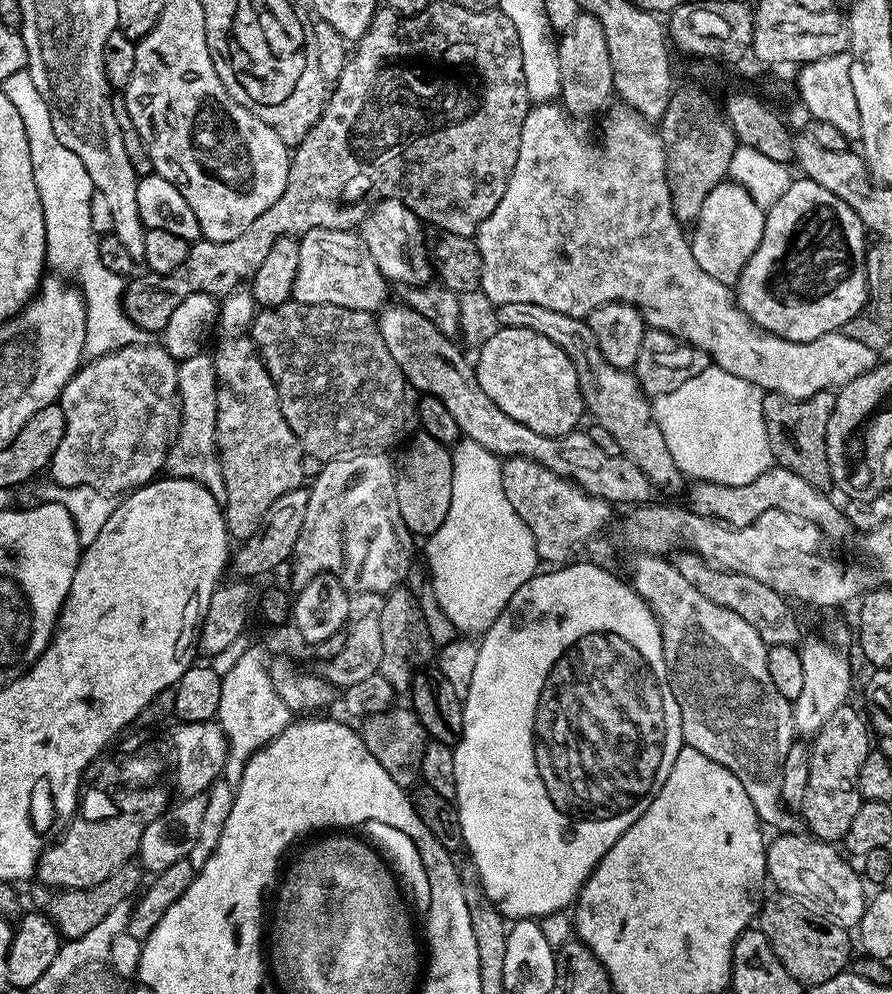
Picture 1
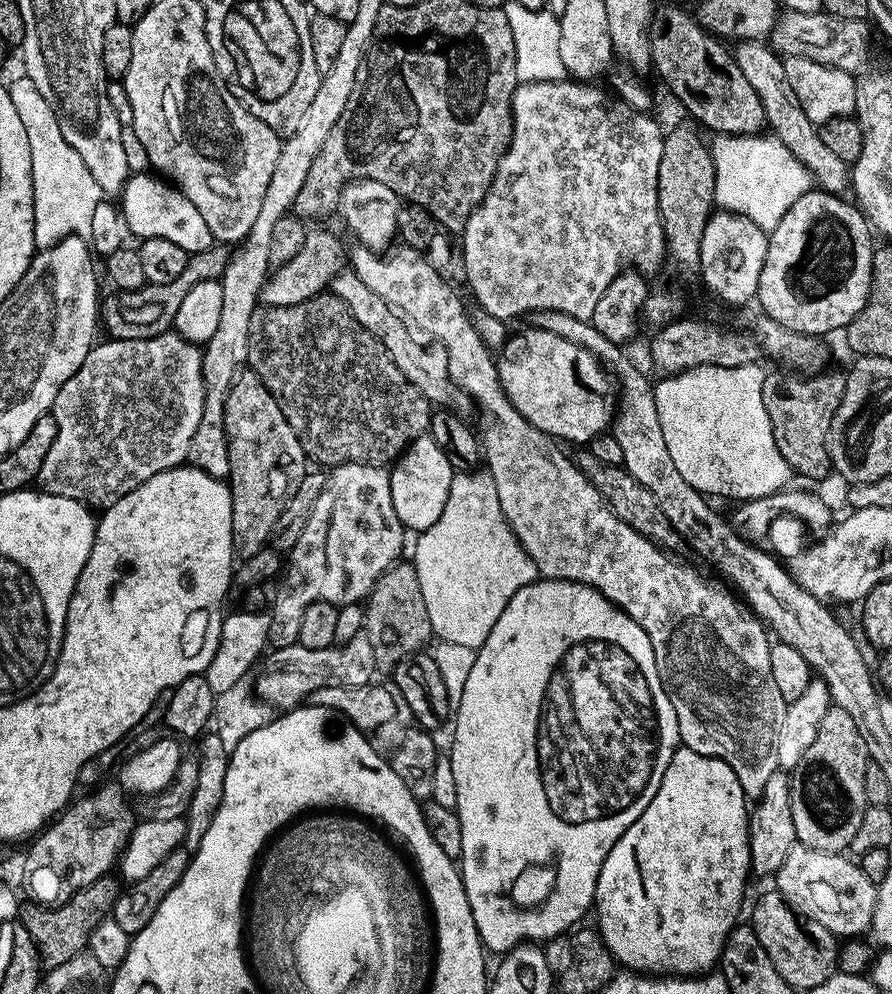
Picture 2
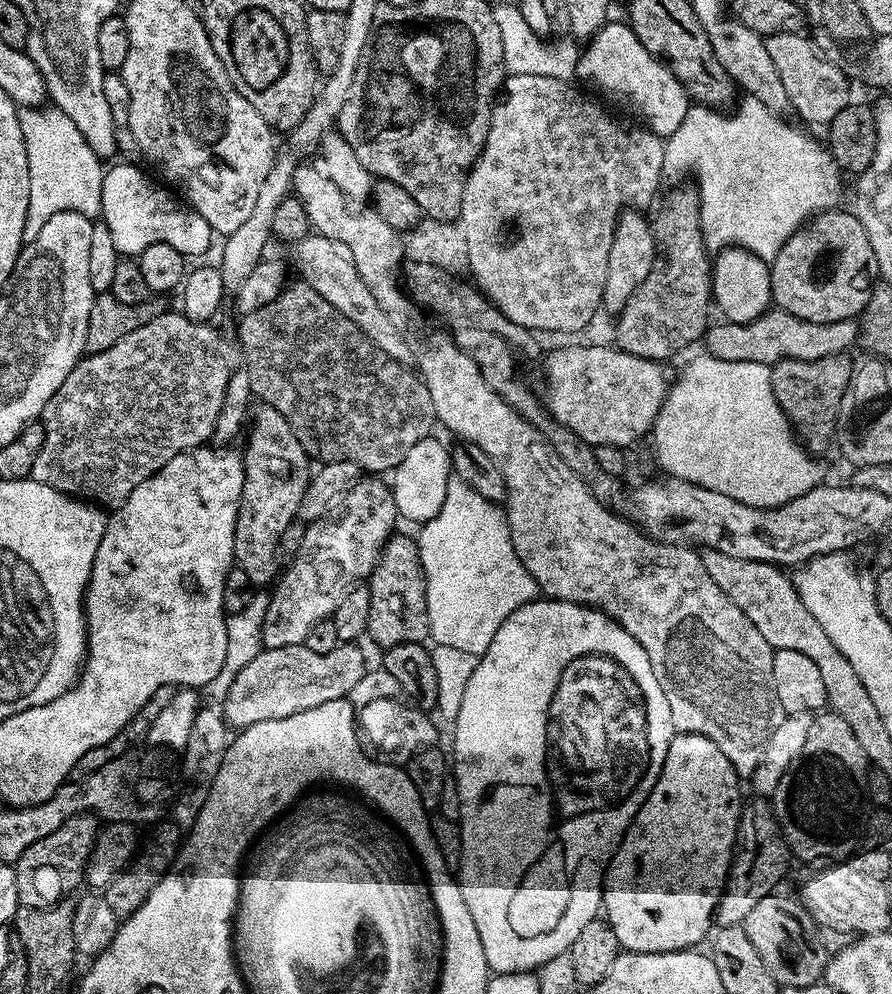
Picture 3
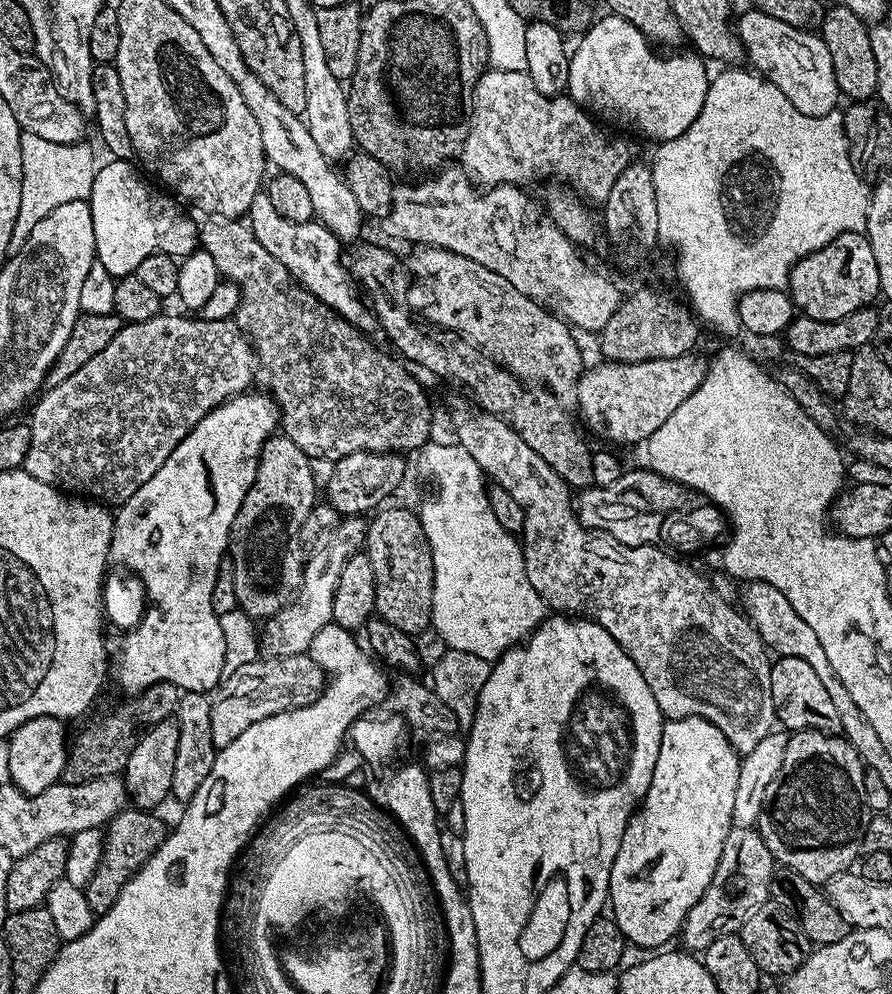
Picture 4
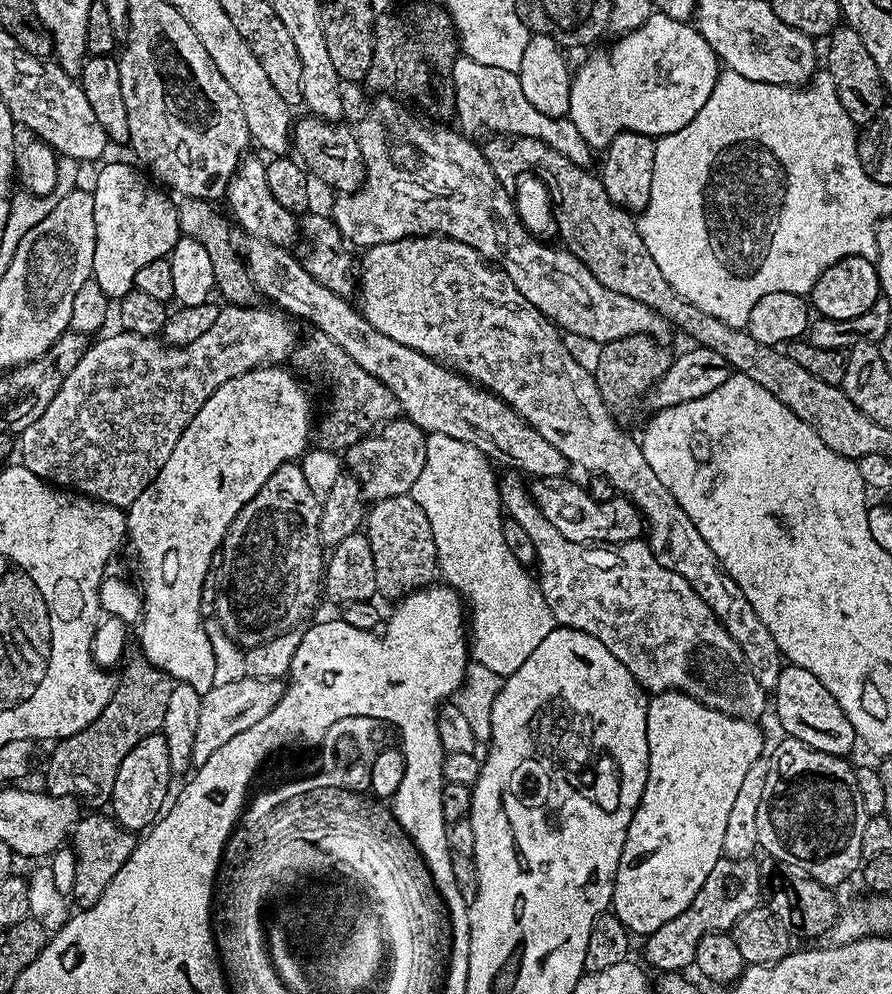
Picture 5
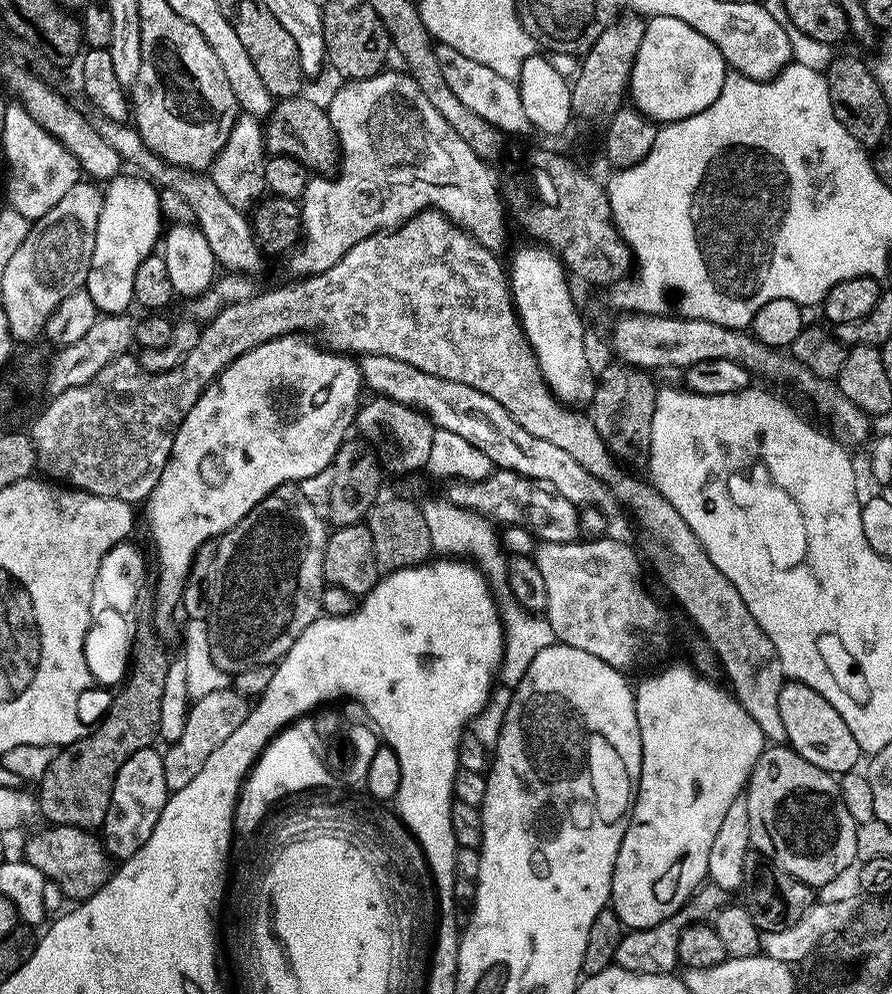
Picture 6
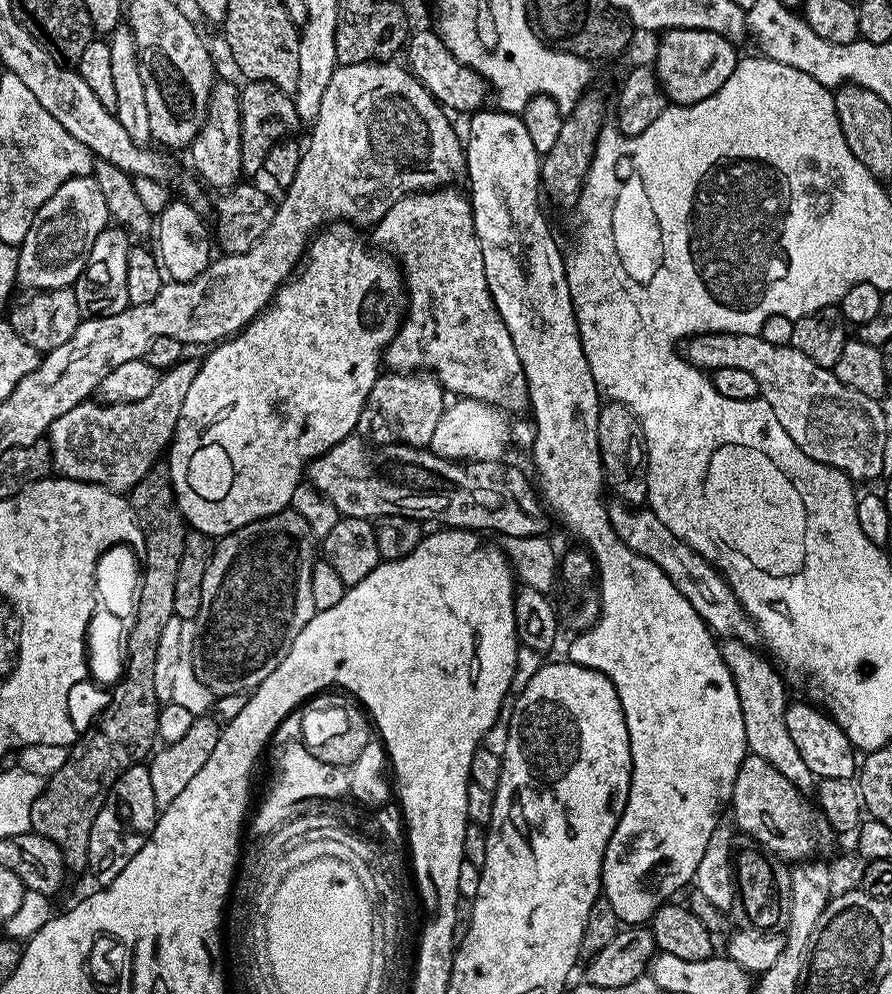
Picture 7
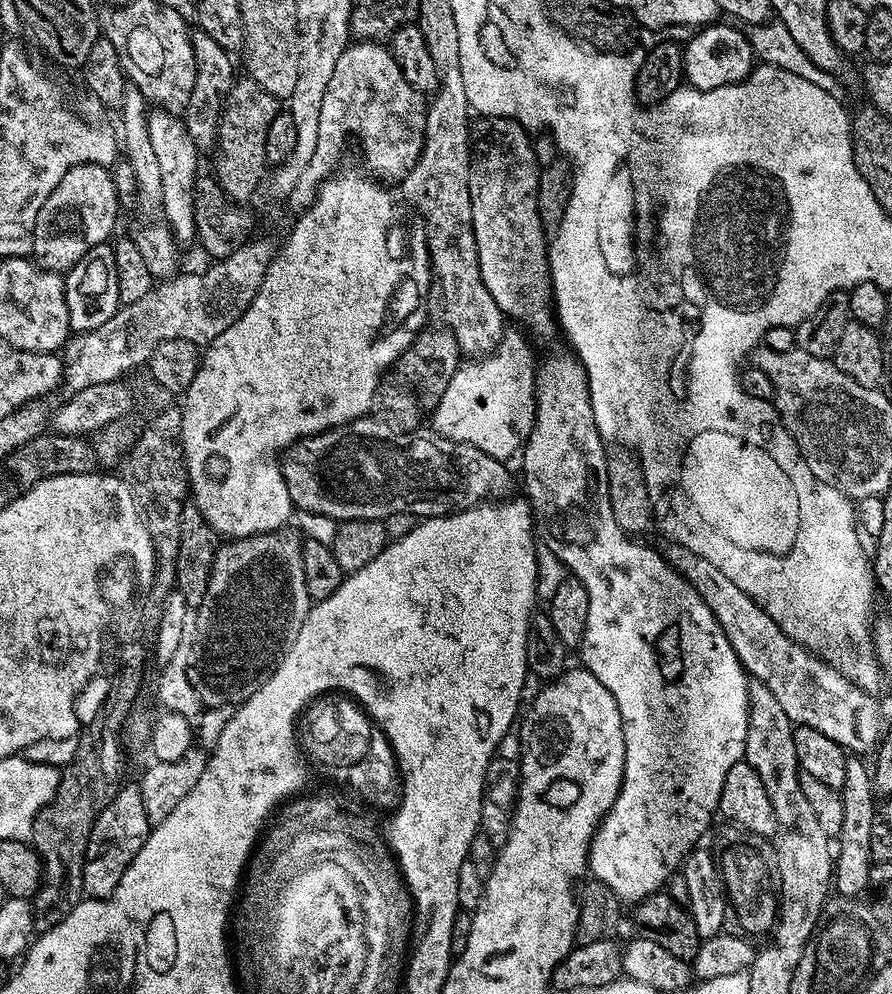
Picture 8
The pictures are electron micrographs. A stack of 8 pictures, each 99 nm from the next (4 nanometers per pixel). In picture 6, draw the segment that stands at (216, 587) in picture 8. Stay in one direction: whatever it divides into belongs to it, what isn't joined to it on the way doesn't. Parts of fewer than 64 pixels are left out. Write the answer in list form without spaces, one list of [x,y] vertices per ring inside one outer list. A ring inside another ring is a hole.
[[[283,484],[280,488],[275,488],[266,498],[262,498],[262,502],[258,502],[258,506],[254,506],[254,510],[250,510],[250,514],[246,514],[246,518],[242,518],[229,532],[225,532],[223,536],[219,537],[217,557],[214,559],[212,577],[209,579],[207,647],[210,651],[212,650],[211,663],[219,667],[224,673],[235,674],[251,668],[275,665],[288,653],[290,646],[294,646],[294,642],[298,642],[298,634],[302,634],[302,630],[306,630],[306,626],[313,624],[321,615],[322,594],[326,587],[324,551],[326,550],[330,528],[325,517],[323,515],[320,517],[319,510],[298,489],[299,487],[296,484]]]

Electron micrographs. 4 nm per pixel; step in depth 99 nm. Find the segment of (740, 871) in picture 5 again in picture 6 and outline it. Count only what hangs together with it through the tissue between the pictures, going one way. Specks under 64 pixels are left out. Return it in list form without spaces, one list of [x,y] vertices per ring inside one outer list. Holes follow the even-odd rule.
[[[711,882],[705,883],[693,892],[691,900],[684,907],[679,908],[673,916],[666,918],[658,926],[625,931],[622,942],[618,942],[618,954],[614,961],[615,967],[638,974],[662,974],[667,976],[675,973],[676,968],[678,968],[678,938],[682,934],[682,930],[686,930],[686,926],[691,924],[707,921],[709,917],[725,907],[725,904],[726,893],[724,889]]]

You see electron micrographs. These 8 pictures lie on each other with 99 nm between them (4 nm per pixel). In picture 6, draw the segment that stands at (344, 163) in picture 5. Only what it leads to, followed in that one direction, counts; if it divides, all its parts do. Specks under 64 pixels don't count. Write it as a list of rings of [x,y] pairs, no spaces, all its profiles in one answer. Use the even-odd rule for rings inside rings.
[[[307,95],[286,96],[275,101],[272,113],[266,117],[264,129],[264,147],[269,153],[277,156],[293,156],[298,162],[302,162],[310,170],[315,170],[320,174],[328,174],[337,167],[338,164],[338,142],[336,131],[332,128],[332,123],[327,111],[320,108],[312,100],[307,100]]]

